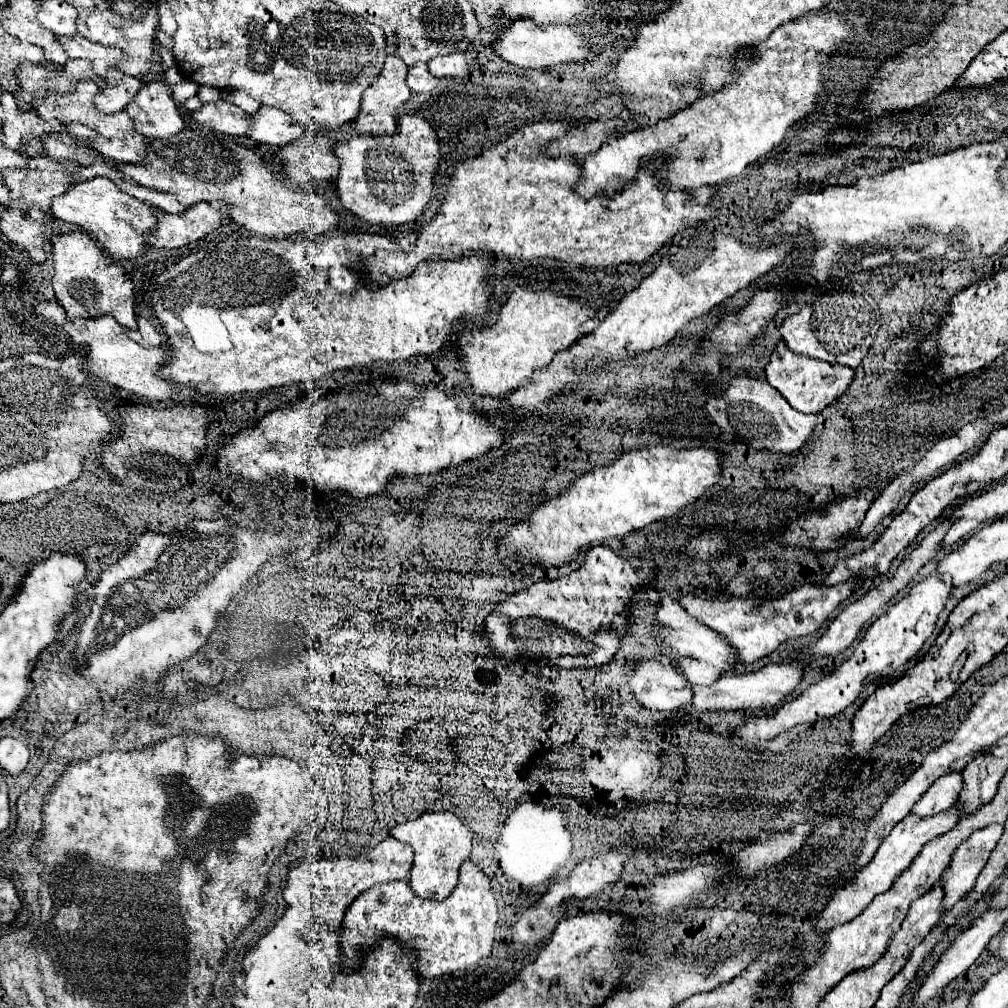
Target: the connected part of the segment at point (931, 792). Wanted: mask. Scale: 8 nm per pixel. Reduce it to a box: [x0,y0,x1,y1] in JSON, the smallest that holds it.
[910,773,962,817]

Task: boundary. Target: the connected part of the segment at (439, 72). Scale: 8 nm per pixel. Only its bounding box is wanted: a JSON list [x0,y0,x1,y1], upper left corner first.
[428,53,468,79]

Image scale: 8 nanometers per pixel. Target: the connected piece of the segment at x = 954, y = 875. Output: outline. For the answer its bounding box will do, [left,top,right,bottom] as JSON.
[940,825,1002,909]

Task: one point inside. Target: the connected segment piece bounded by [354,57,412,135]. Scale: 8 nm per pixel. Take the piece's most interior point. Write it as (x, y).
(378, 114)

